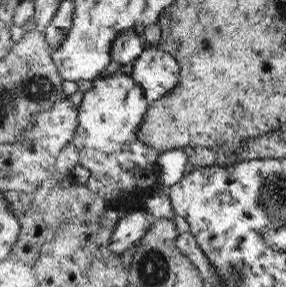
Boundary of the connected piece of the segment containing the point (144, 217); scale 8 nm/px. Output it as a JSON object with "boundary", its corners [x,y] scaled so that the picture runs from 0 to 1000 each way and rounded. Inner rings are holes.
{"boundary":[[[514,725],[451,735],[395,815],[395,850],[388,850],[395,875],[427,885],[469,854],[483,854],[538,787],[538,767]]]}

